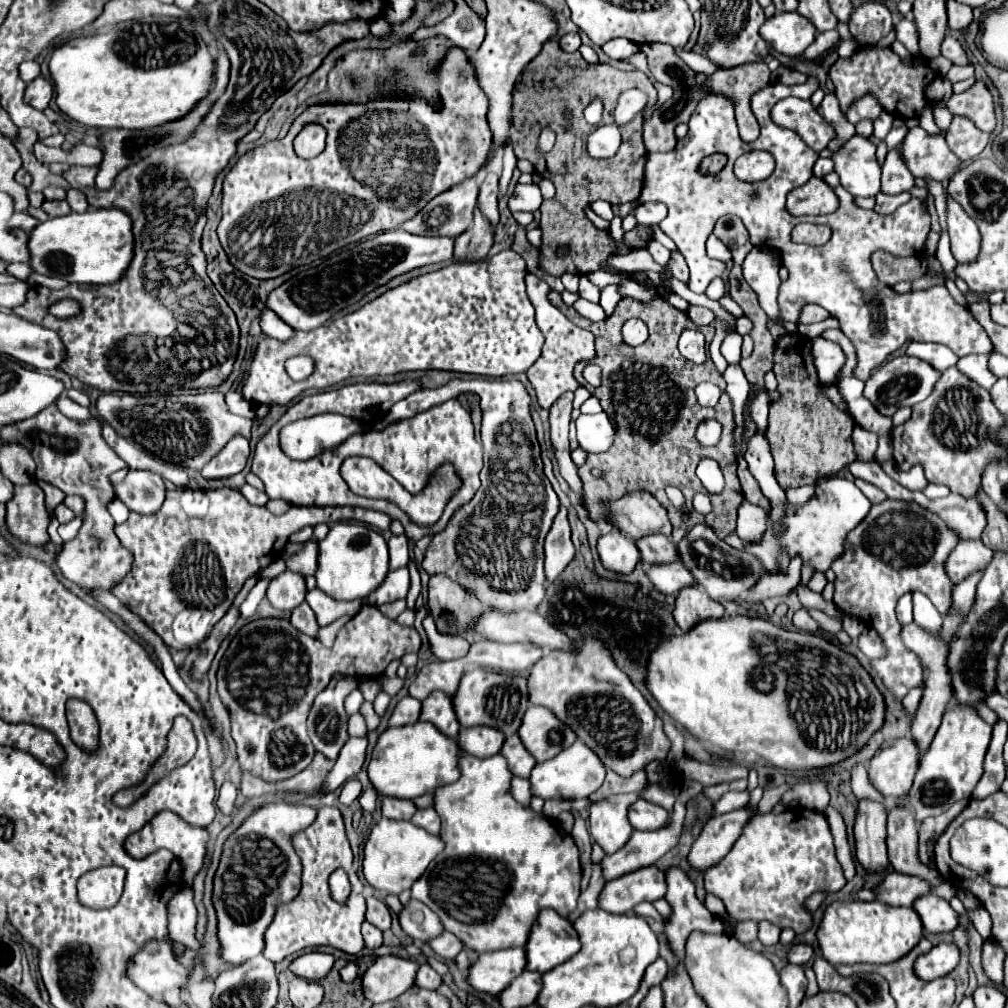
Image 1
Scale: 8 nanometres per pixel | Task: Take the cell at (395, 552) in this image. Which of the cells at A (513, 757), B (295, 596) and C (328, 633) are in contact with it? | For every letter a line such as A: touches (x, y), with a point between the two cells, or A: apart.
A: apart
B: apart
C: apart

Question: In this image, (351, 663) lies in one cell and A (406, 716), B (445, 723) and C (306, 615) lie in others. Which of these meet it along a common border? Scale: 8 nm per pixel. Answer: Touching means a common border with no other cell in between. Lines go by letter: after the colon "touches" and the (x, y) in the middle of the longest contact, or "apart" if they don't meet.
A: apart
B: apart
C: touches (301, 631)

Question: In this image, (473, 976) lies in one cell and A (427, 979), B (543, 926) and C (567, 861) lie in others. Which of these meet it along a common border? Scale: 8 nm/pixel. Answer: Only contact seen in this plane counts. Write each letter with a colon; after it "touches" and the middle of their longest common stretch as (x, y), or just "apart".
A: apart
B: touches (525, 957)
C: touches (499, 949)

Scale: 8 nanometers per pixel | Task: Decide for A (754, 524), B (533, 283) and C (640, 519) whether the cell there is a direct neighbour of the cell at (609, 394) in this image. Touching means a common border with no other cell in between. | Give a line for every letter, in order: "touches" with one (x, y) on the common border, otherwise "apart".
A: touches (737, 515)
B: touches (587, 330)
C: touches (648, 493)

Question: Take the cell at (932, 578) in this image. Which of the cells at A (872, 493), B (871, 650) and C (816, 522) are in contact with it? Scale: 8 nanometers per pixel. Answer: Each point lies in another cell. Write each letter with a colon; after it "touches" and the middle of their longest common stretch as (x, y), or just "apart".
A: touches (880, 501)
B: touches (881, 640)
C: touches (847, 533)

